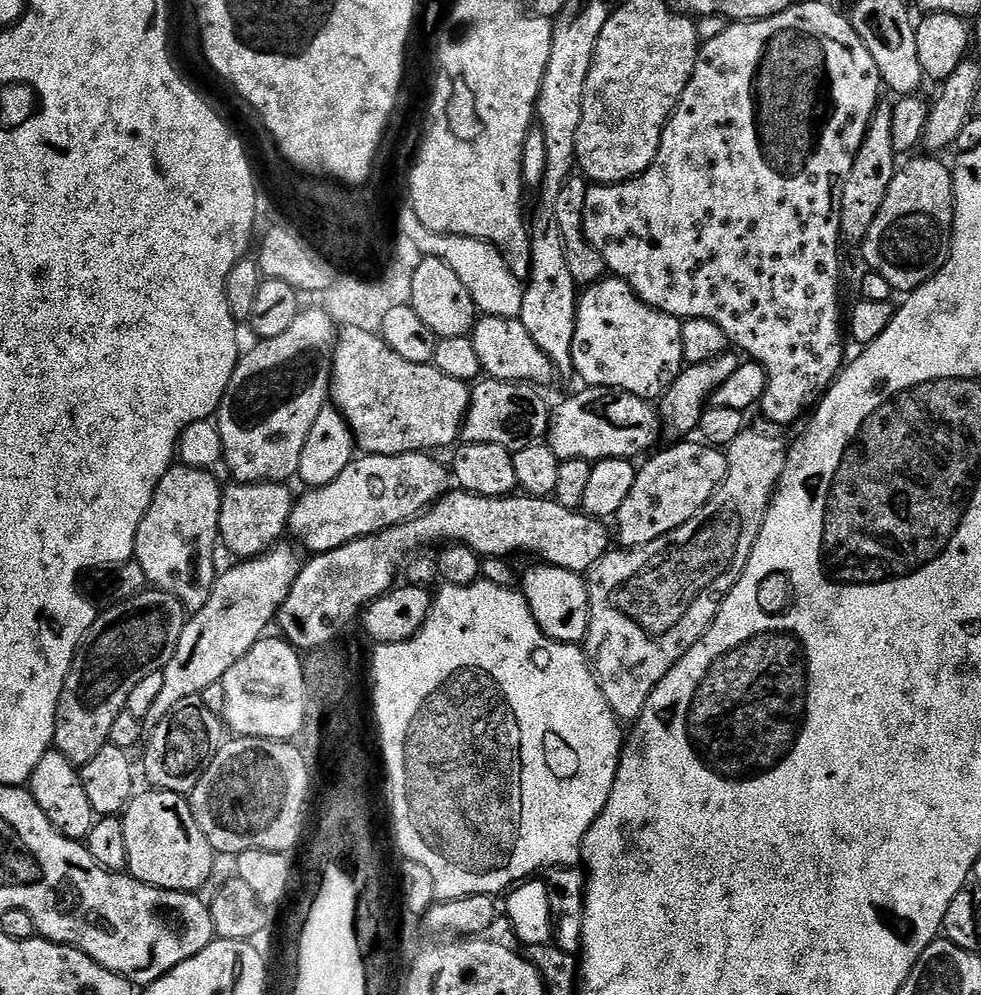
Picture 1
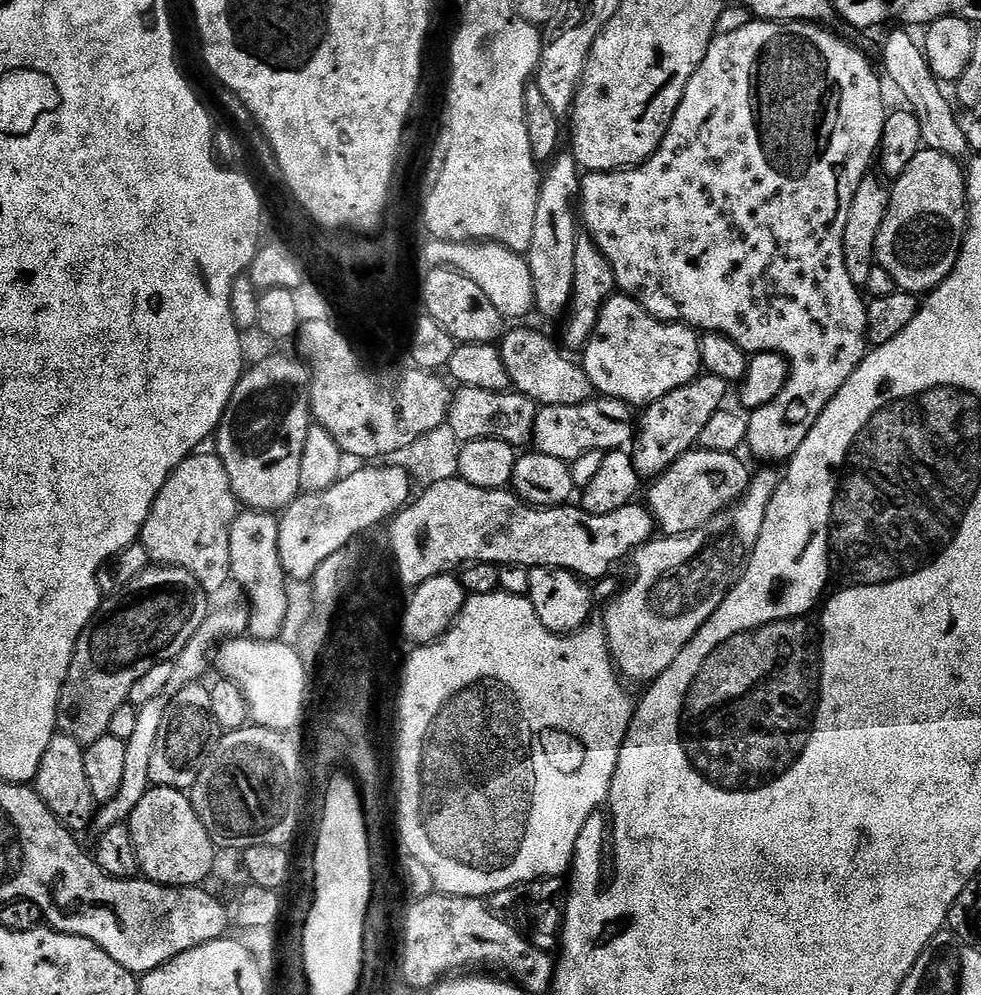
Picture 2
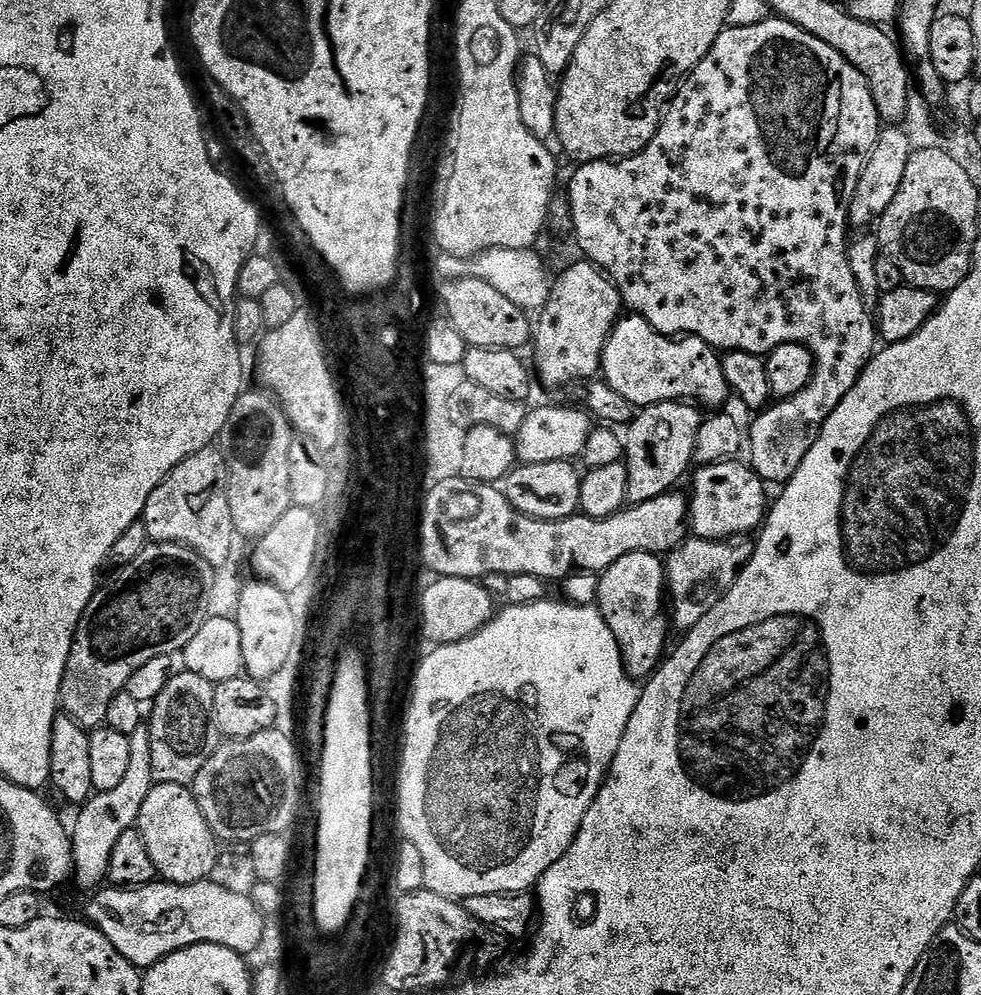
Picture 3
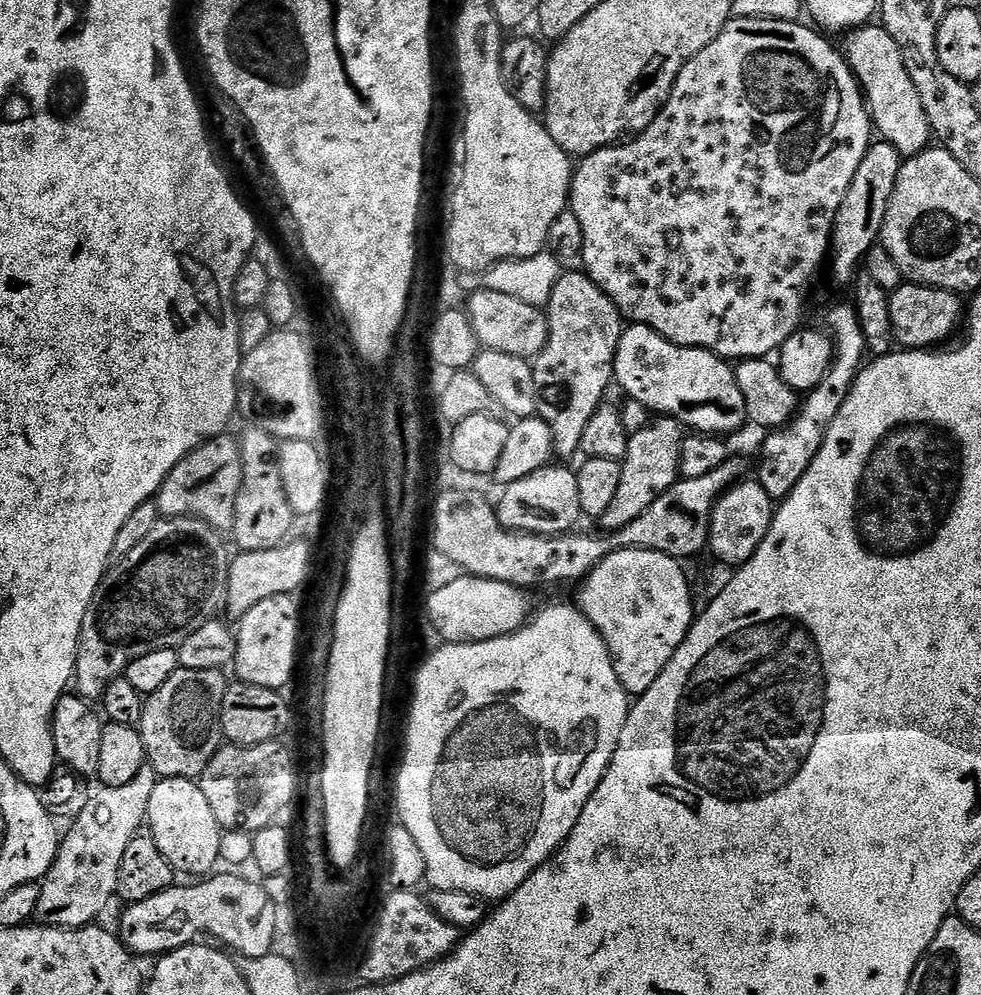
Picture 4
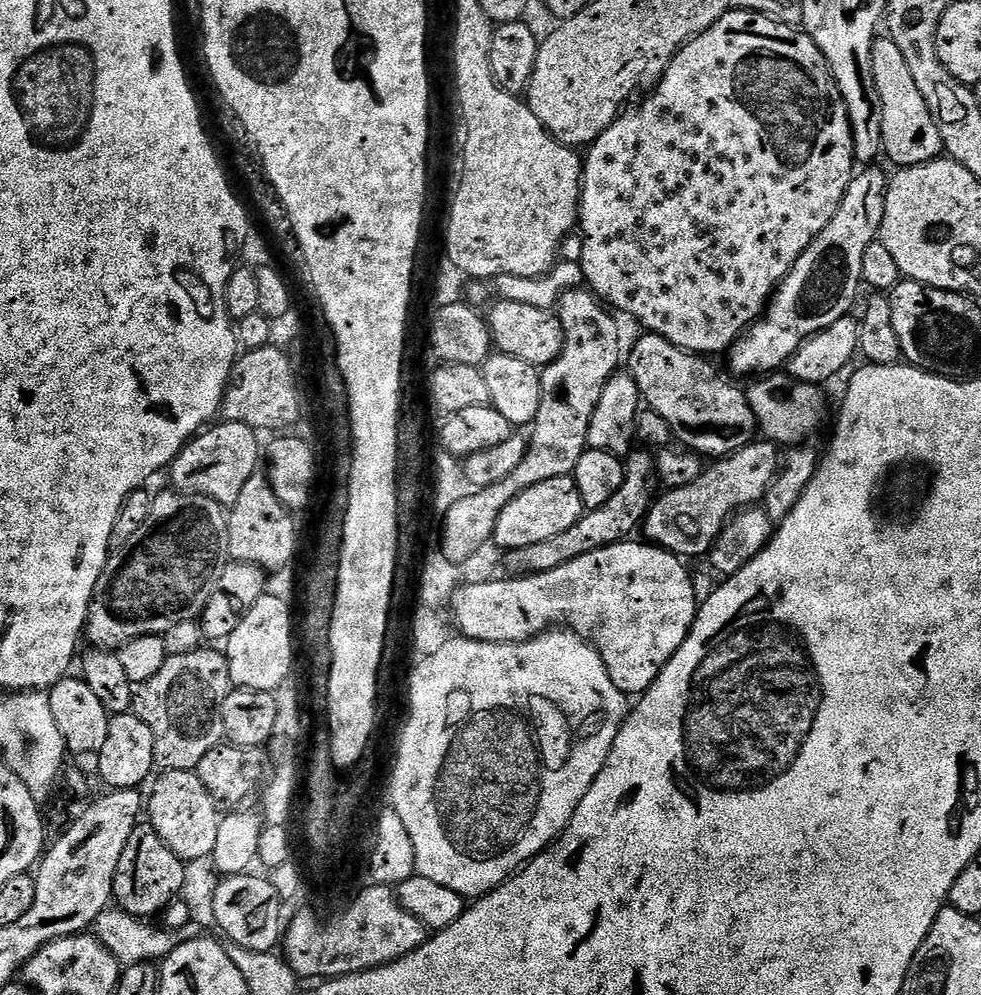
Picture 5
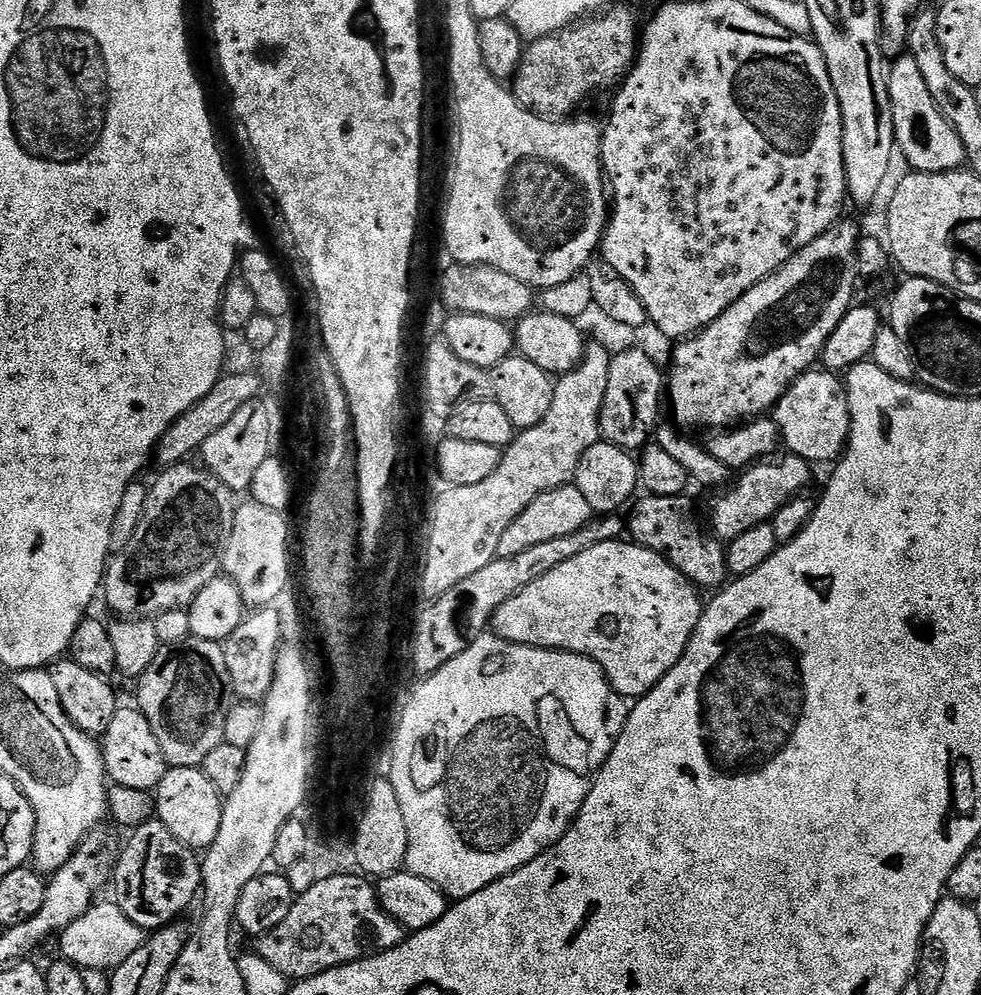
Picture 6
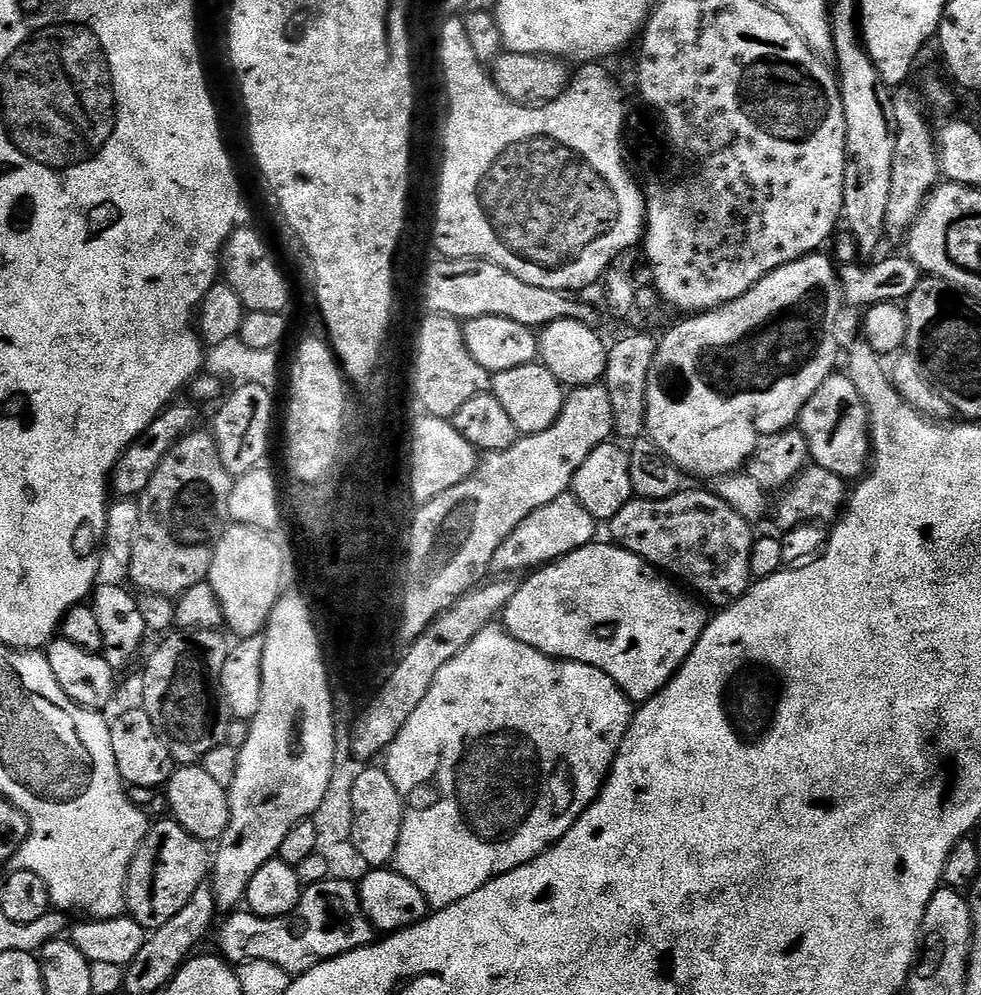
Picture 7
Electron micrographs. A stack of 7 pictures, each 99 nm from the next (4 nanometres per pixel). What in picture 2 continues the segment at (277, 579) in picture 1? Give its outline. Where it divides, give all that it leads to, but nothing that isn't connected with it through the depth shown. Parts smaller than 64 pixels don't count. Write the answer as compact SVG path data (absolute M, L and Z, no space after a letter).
M247 607L241 608L220 608L209 611L208 616L202 622L198 634L190 638L186 650L176 657L172 664L170 682L166 682L166 690L158 694L158 698L150 698L146 706L138 710L138 722L134 729L134 735L126 741L126 767L122 778L122 790L110 798L110 802L99 805L94 821L97 829L103 830L112 826L127 822L132 816L132 811L146 798L149 787L152 784L150 778L150 758L154 758L154 742L158 742L158 730L162 726L162 718L168 709L168 703L172 697L177 696L188 684L195 684L201 679L207 668L210 668L210 657L217 651L218 646L223 645L229 638L240 638L248 632L248 617L250 615Z

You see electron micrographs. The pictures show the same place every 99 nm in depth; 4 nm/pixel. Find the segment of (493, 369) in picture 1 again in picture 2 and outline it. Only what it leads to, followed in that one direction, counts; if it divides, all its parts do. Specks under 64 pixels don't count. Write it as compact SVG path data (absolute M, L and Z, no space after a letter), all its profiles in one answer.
M511 327L501 337L499 350L515 391L526 394L537 405L580 405L593 397L594 389L583 367L570 359L544 334L530 328Z

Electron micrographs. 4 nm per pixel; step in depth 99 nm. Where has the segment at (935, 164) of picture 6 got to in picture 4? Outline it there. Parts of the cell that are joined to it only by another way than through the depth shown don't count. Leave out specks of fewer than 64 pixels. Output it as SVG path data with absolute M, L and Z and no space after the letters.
M872 22L862 28L853 28L843 40L842 55L861 86L875 135L883 143L894 146L902 158L924 151L933 143L932 127L926 118L926 110L922 110L922 98L918 98L906 62L902 62L902 50L898 50L894 38L890 38L879 23Z

